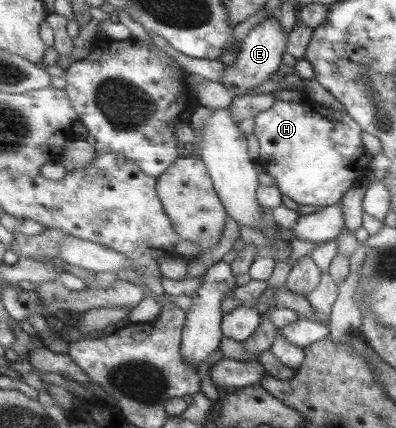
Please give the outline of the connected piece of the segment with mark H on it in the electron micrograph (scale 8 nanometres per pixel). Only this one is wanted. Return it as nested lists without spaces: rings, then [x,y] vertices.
[[[308,99],[300,103],[275,101],[269,109],[253,116],[253,136],[259,144],[256,162],[259,169],[275,179],[281,195],[298,205],[335,205],[357,180],[364,179],[367,174],[372,155],[363,147],[361,131],[345,111],[335,111]]]

